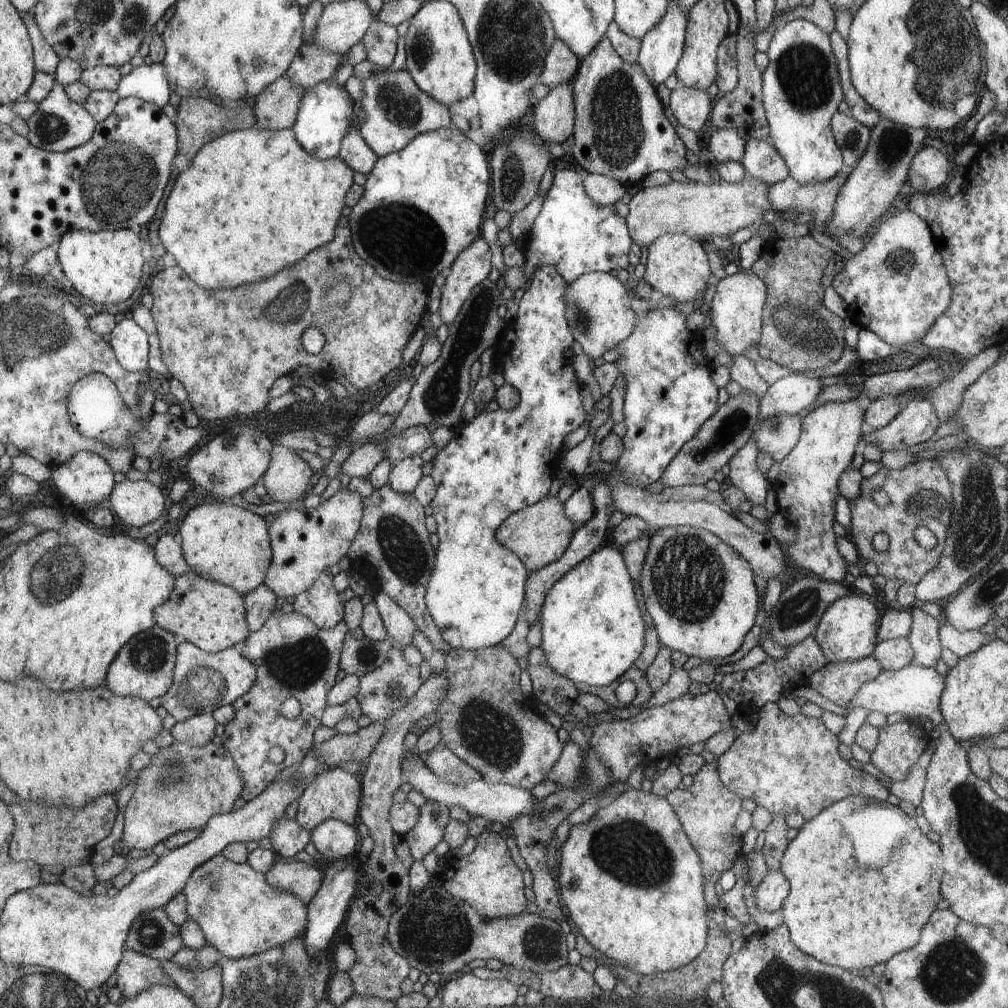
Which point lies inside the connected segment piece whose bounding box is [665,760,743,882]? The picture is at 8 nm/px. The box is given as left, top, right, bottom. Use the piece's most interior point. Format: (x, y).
(708, 810)

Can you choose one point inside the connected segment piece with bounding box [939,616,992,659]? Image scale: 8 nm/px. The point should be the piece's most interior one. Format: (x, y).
(963, 643)

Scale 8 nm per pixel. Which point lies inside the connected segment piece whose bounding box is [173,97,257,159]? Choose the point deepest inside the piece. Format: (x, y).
(198, 121)

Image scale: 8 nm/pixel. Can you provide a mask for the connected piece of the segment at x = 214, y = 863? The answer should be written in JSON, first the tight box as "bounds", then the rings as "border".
{"bounds":[183,854,309,959],"border":[[[222,854],[198,867],[183,892],[187,899],[187,914],[200,926],[205,941],[228,959],[240,959],[269,952],[292,940],[303,937],[309,925],[308,905],[293,893],[275,888],[266,881],[265,874],[247,863],[234,863]]]}

